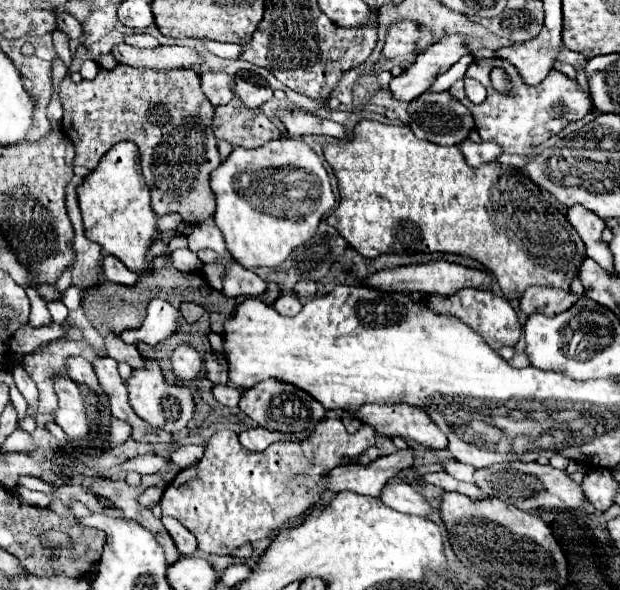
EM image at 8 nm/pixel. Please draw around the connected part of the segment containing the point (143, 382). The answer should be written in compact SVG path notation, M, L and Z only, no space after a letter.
M146 360L142 368L132 370L130 378L124 380L124 384L126 384L126 390L128 390L128 400L130 400L132 410L142 420L146 420L148 424L152 424L156 428L162 428L170 434L176 434L182 428L186 428L186 424L192 420L194 398L192 398L190 388L184 386L184 384L168 384L164 380L162 370L160 370L156 360Z

